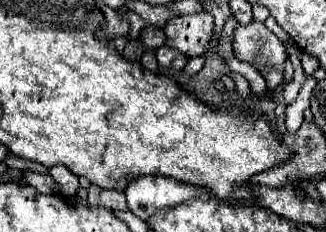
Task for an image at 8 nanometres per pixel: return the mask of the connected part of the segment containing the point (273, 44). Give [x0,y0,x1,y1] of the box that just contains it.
[233,20,287,96]

